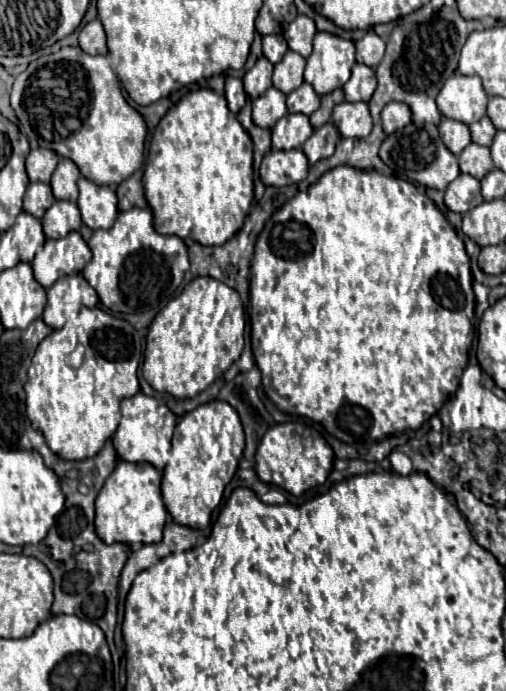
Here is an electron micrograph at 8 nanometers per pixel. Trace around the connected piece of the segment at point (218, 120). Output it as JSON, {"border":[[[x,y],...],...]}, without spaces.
{"border":[[[196,89],[184,95],[158,123],[148,153],[148,195],[154,213],[154,229],[162,235],[194,239],[202,245],[224,245],[232,239],[250,211],[252,191],[252,139],[228,109],[226,97],[212,89]]]}

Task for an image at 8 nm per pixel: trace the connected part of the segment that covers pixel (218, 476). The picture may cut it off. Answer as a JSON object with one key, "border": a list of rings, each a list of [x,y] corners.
{"border":[[[214,399],[178,419],[172,439],[170,461],[162,475],[162,497],[172,519],[186,527],[204,529],[210,525],[212,511],[220,505],[226,483],[236,473],[244,451],[244,431],[232,405]]]}

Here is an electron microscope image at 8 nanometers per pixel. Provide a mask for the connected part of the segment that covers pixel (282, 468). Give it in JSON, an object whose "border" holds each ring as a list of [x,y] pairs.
{"border":[[[280,423],[270,427],[256,451],[256,473],[268,483],[276,485],[292,495],[302,495],[304,491],[322,485],[332,471],[334,451],[326,439],[314,429],[302,429],[296,423]]]}

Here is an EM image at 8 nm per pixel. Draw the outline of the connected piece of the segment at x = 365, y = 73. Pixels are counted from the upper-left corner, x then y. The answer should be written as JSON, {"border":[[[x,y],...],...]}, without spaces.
{"border":[[[362,63],[352,67],[352,77],[344,85],[346,101],[370,101],[372,93],[376,91],[376,75],[374,69]]]}

